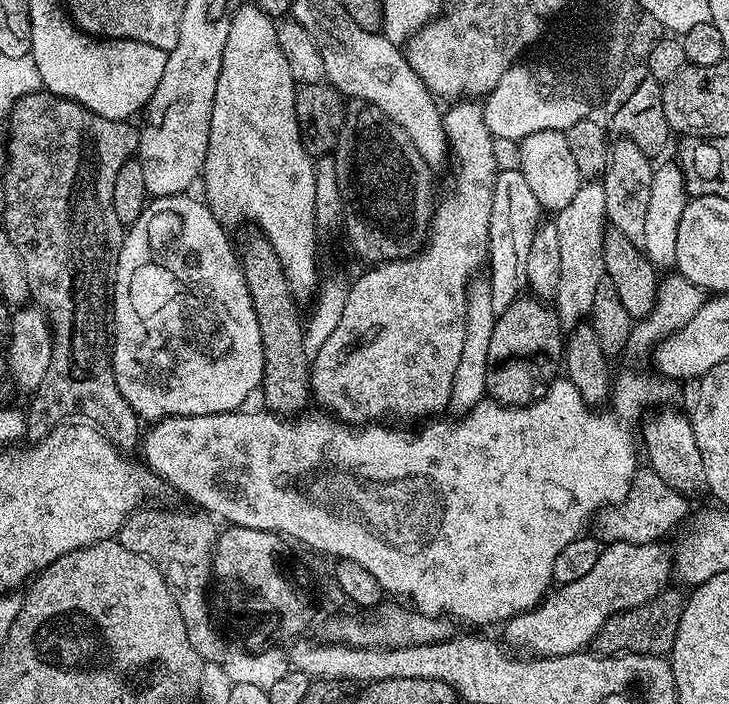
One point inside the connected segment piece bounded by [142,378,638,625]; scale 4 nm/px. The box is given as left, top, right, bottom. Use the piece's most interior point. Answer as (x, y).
(465, 519)

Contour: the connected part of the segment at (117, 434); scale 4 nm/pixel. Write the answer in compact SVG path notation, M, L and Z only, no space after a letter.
M41 90L23 96L15 104L8 123L8 166L4 176L4 220L2 226L8 231L10 242L14 242L14 250L22 254L22 266L26 266L26 282L30 282L30 294L35 307L41 308L52 325L52 353L50 354L50 370L46 370L46 378L31 393L32 405L26 408L26 436L29 441L35 442L46 439L58 424L65 423L69 418L83 418L87 423L97 427L103 432L105 438L112 441L117 448L129 450L137 447L142 436L142 421L136 411L128 405L126 398L122 398L122 390L118 390L114 370L112 369L112 345L110 343L110 325L112 322L112 295L116 285L116 267L118 266L118 254L124 245L125 225L118 222L118 214L114 214L114 182L118 178L118 170L127 164L129 159L137 155L140 146L140 133L126 120L111 120L94 114L81 104L75 104L73 100L67 100L47 90Z

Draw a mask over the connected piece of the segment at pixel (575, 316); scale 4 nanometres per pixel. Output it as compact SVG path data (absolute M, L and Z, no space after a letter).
M600 182L581 183L574 199L555 213L554 223L558 230L558 290L554 297L554 307L565 329L575 328L591 313L598 282L605 279L602 246L607 218L606 190Z

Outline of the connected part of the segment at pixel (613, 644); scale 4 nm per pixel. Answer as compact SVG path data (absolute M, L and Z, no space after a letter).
M665 587L649 604L631 608L625 612L615 612L598 630L594 648L601 656L615 656L633 652L639 656L667 657L674 646L674 638L678 634L678 622L682 618L685 593L679 587Z

